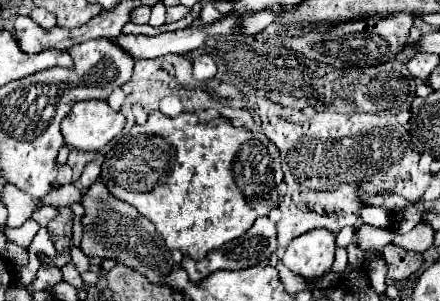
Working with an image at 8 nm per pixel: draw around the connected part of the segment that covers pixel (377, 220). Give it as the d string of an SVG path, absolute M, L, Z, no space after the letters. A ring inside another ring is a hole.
M362 207L360 209L360 219L366 225L386 229L390 225L390 211L386 207Z

